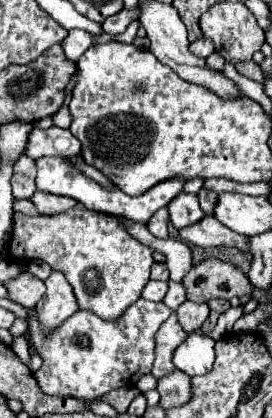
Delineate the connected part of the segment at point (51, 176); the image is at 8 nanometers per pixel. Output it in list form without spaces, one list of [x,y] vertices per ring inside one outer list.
[[[42,157],[36,161],[36,167],[38,167],[38,177],[36,177],[36,187],[40,191],[46,191],[46,193],[54,193],[54,195],[66,195],[66,197],[72,197],[76,199],[78,203],[82,203],[88,209],[94,209],[94,211],[100,211],[100,213],[108,213],[108,215],[122,215],[126,219],[132,219],[134,223],[142,223],[146,225],[148,219],[162,207],[162,205],[168,205],[172,197],[178,195],[180,191],[180,181],[176,179],[170,179],[162,185],[156,185],[154,189],[148,189],[144,195],[140,197],[130,197],[126,193],[122,193],[116,185],[106,189],[102,185],[98,185],[96,181],[84,177],[78,169],[74,169],[70,163],[66,163],[62,157]]]

